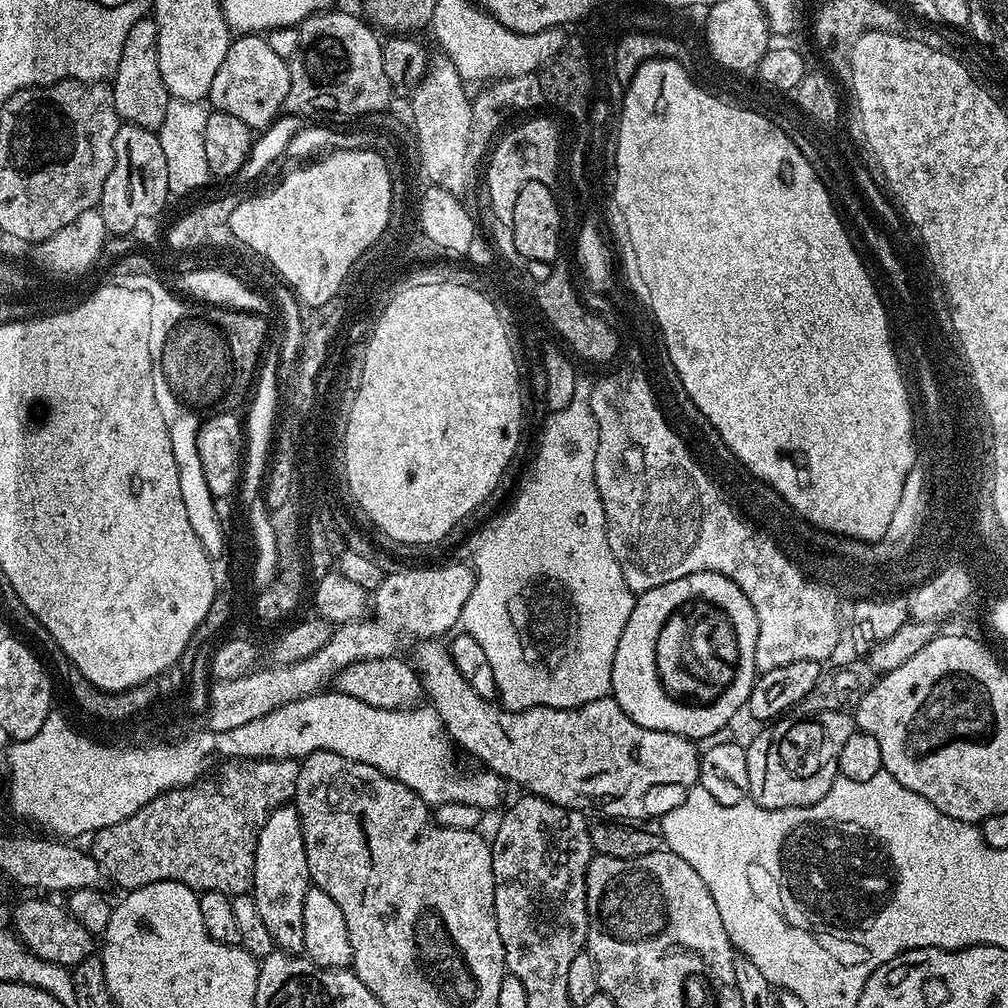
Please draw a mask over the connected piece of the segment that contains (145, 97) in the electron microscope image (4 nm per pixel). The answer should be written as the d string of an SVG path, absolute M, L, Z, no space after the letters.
M145 18L134 22L130 35L126 38L126 46L122 46L118 70L110 81L114 106L121 121L153 130L162 126L162 118L166 118L166 106L170 99L162 82L162 70L158 70L157 38L158 26L155 19Z

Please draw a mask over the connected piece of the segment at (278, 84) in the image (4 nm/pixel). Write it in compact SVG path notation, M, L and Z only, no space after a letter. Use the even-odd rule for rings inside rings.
M240 34L229 43L226 58L222 58L222 66L218 66L218 74L214 74L214 82L210 82L208 100L213 109L234 115L251 130L263 130L281 115L291 85L289 61L278 58L278 54L270 50L267 39L263 35Z

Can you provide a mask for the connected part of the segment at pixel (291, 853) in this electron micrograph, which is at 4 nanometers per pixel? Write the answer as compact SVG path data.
M295 807L275 808L266 818L256 839L256 853L250 861L250 871L250 894L258 906L263 924L270 930L273 945L289 954L303 953L306 926L302 926L302 902L306 902L310 881L300 819Z

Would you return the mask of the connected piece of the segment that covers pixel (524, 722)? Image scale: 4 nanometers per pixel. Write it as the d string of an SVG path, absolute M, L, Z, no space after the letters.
M421 639L415 646L417 646L417 661L415 660L415 663L418 665L420 684L423 691L426 693L427 699L432 699L429 700L431 707L435 708L437 714L440 715L440 720L444 724L445 732L448 733L449 737L451 737L459 747L461 744L470 755L477 756L477 758L484 763L487 771L499 776L501 780L507 782L509 785L517 784L518 787L524 788L520 790L523 790L525 793L540 796L543 800L549 800L550 802L554 802L555 805L560 805L563 808L588 810L588 807L592 806L598 808L606 815L603 817L612 820L632 822L632 814L634 814L634 822L638 822L638 814L642 814L642 792L645 792L650 786L677 783L689 789L700 779L701 749L698 747L697 741L688 740L684 736L679 736L678 734L670 734L662 730L650 730L646 726L638 726L638 722L634 722L627 716L622 710L622 706L618 706L618 702L612 699L611 695L603 696L601 700L595 700L594 702L586 702L577 708L528 708L524 712L510 712L501 707L499 703L482 698L472 689L470 682L466 682L466 678L462 678L462 674L458 674L458 666L454 666L449 645L445 643L443 639Z

